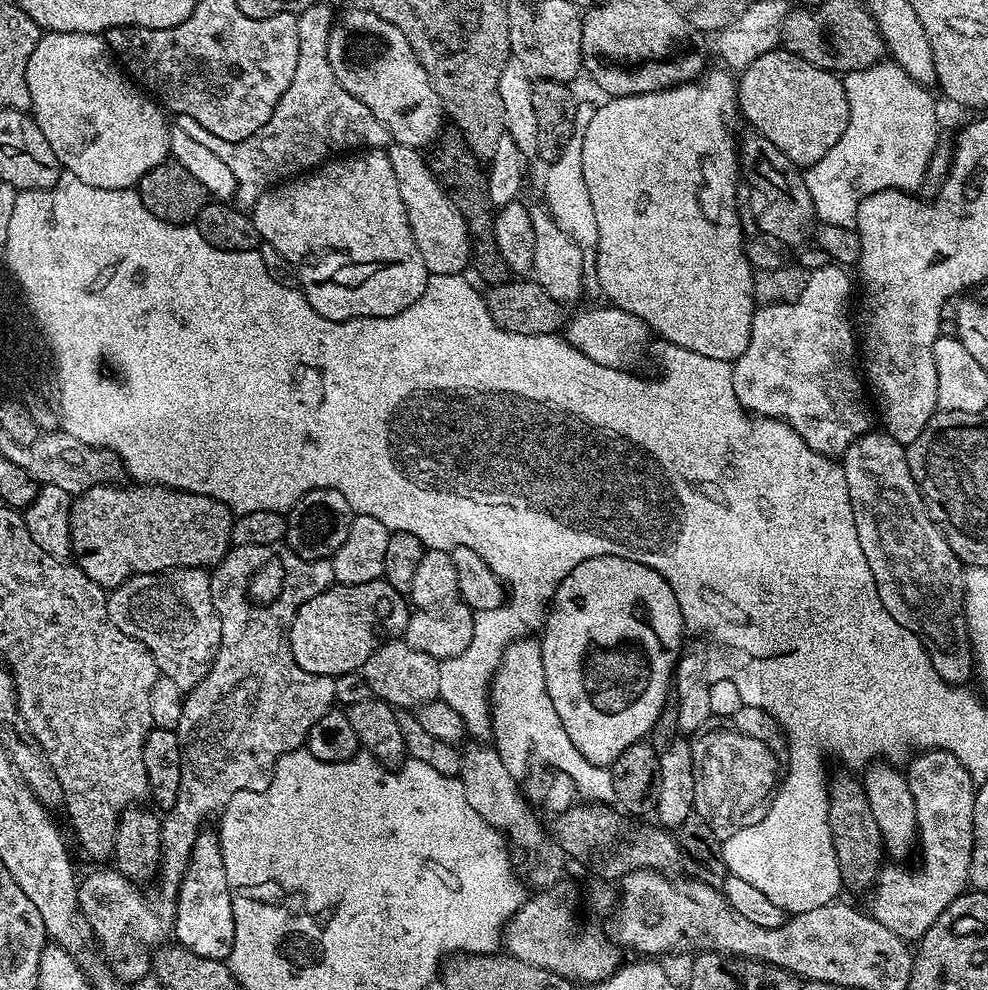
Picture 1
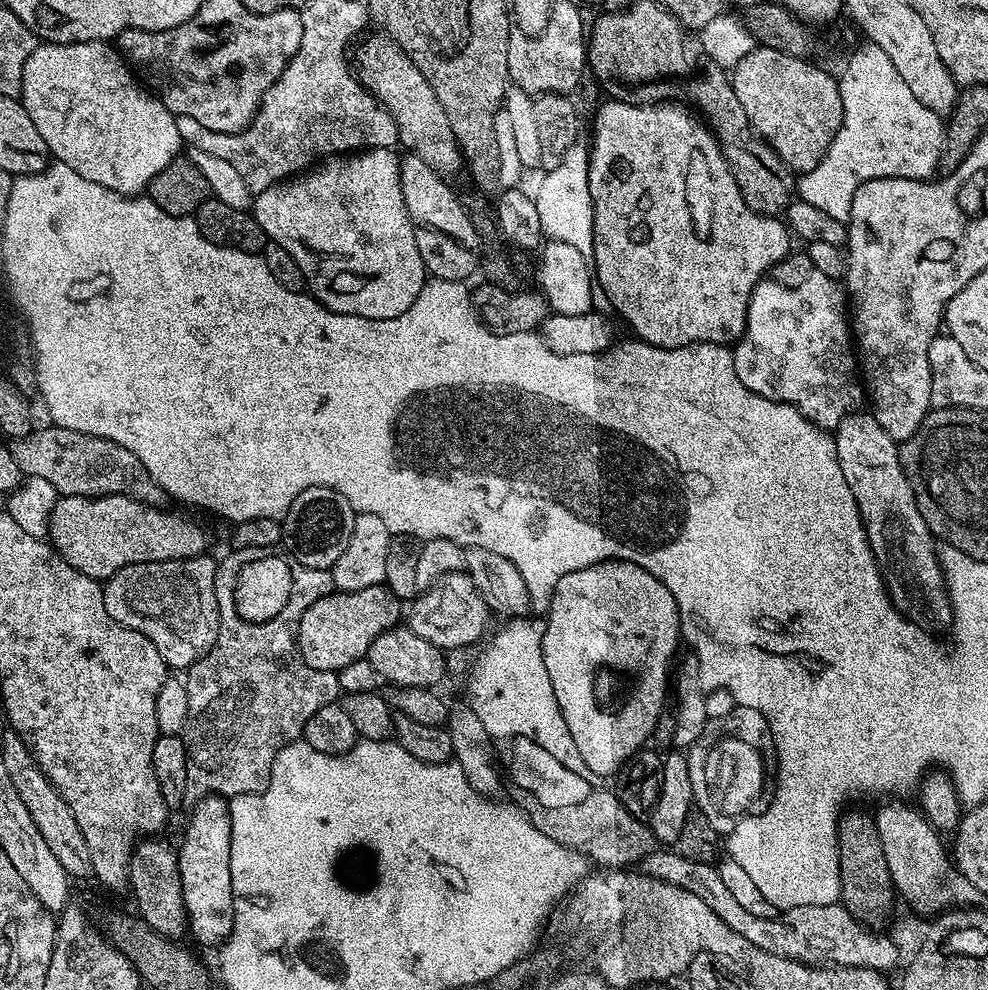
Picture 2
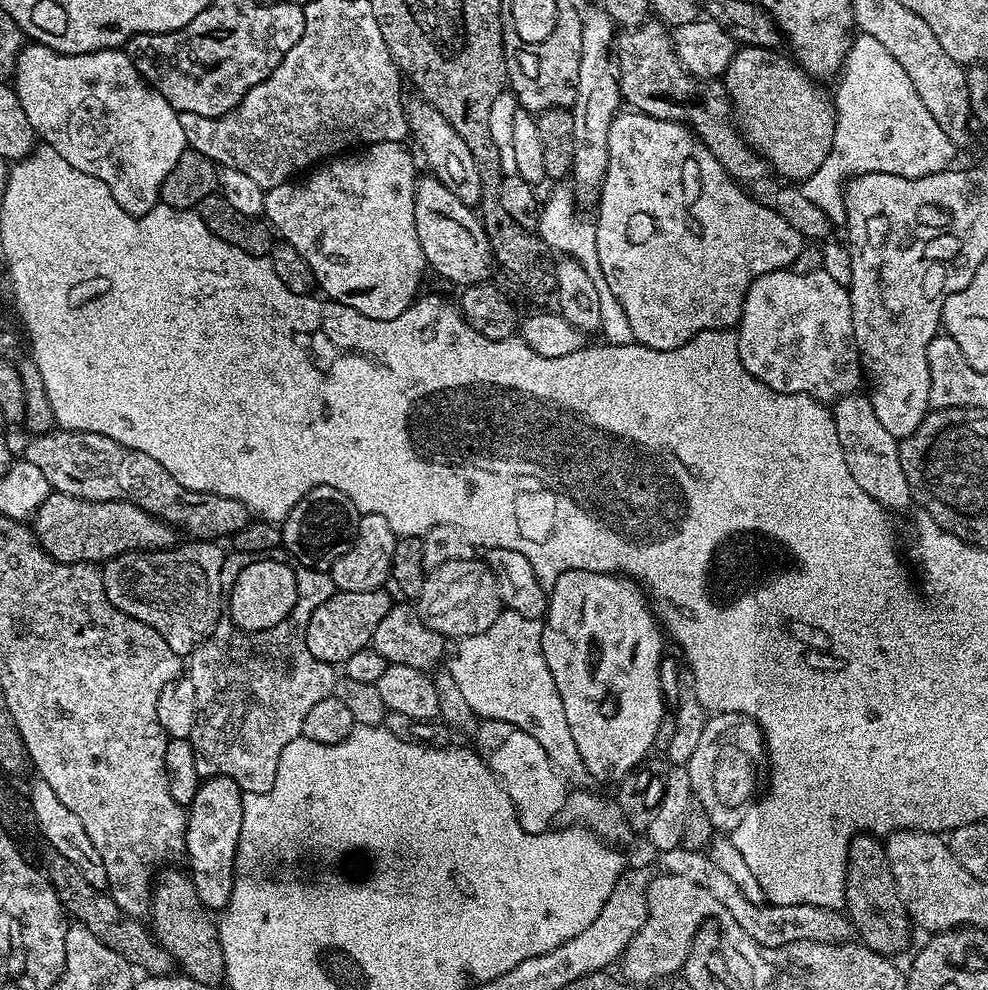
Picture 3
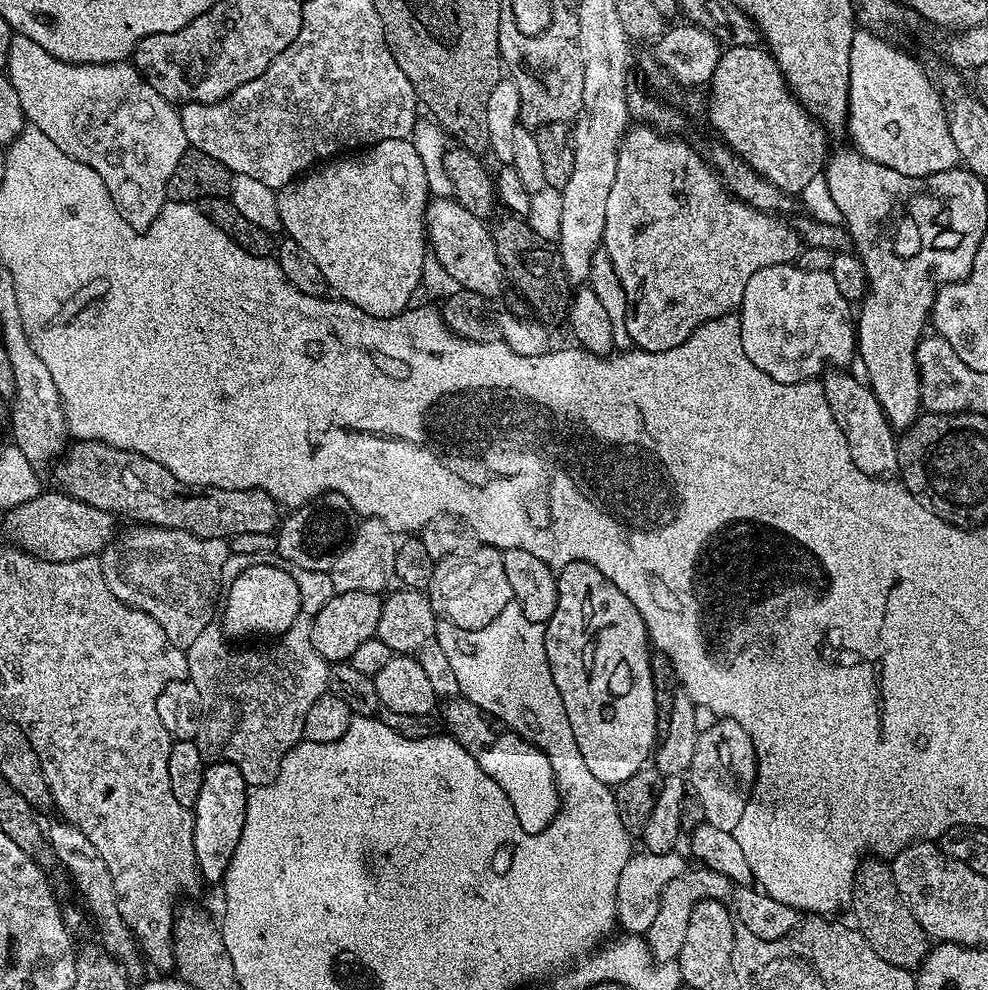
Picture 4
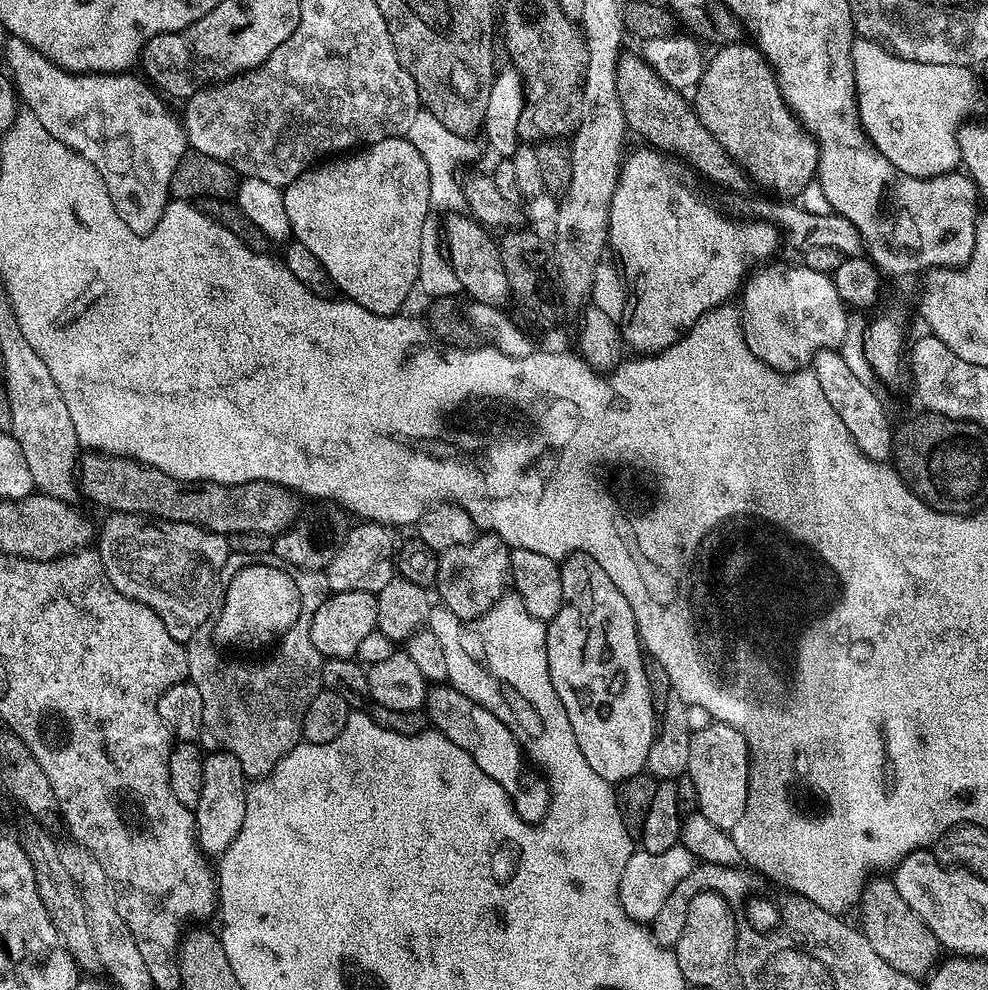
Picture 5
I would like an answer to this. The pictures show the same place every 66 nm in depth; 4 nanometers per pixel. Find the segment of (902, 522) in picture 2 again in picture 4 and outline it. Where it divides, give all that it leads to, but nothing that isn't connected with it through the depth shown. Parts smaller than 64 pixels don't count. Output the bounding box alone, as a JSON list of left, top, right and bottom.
[822,370,897,477]

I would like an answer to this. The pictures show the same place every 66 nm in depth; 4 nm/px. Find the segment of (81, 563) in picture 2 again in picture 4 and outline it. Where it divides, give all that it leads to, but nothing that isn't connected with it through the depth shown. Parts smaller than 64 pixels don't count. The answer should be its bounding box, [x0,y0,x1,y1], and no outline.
[3,490,117,562]

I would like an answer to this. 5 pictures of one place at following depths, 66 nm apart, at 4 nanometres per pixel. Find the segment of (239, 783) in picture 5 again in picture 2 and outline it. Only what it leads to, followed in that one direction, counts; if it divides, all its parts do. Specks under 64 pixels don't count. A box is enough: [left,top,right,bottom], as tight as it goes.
[177,795,234,945]

